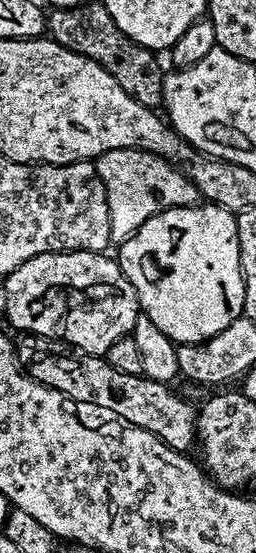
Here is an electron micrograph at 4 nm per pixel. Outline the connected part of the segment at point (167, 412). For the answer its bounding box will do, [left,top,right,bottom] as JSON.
[29,336,197,453]

